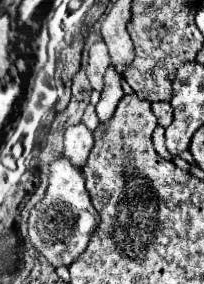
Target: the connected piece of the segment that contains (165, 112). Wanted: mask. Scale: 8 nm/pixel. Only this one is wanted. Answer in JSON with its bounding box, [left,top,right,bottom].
[153,102,173,126]

